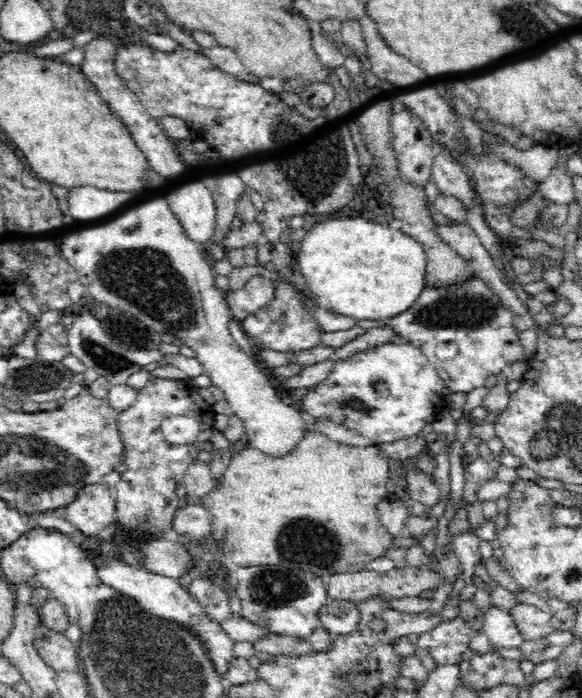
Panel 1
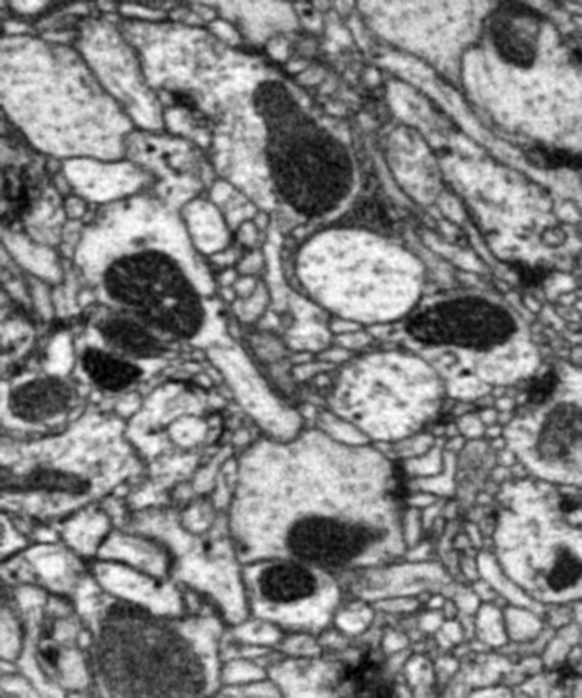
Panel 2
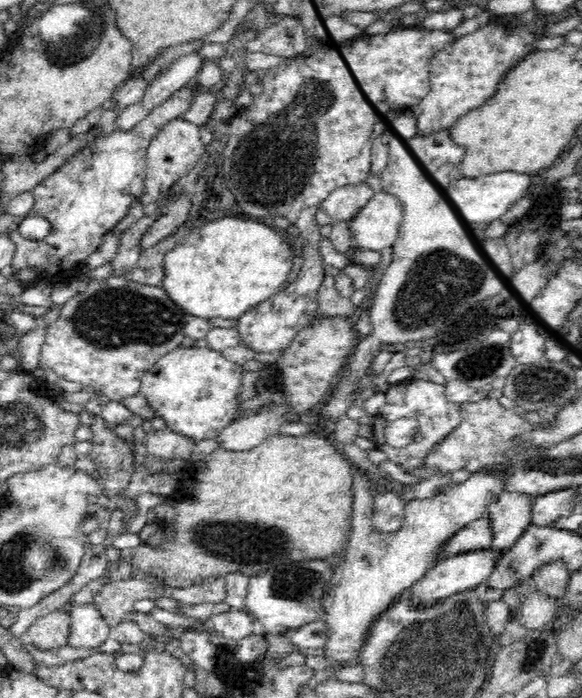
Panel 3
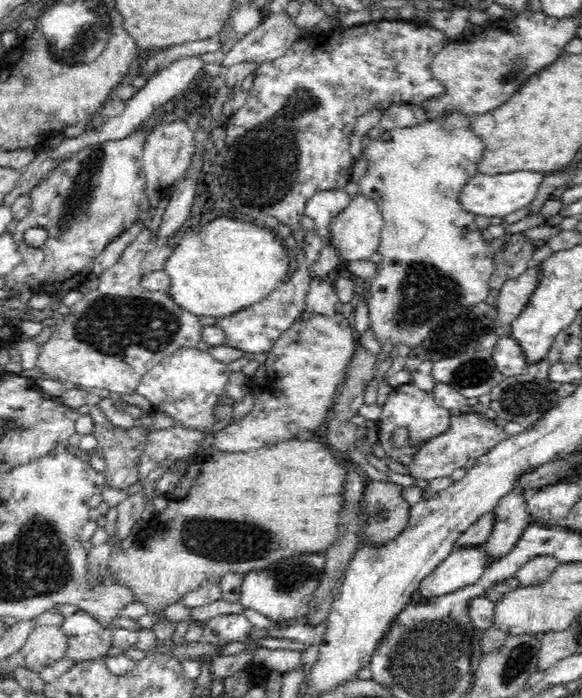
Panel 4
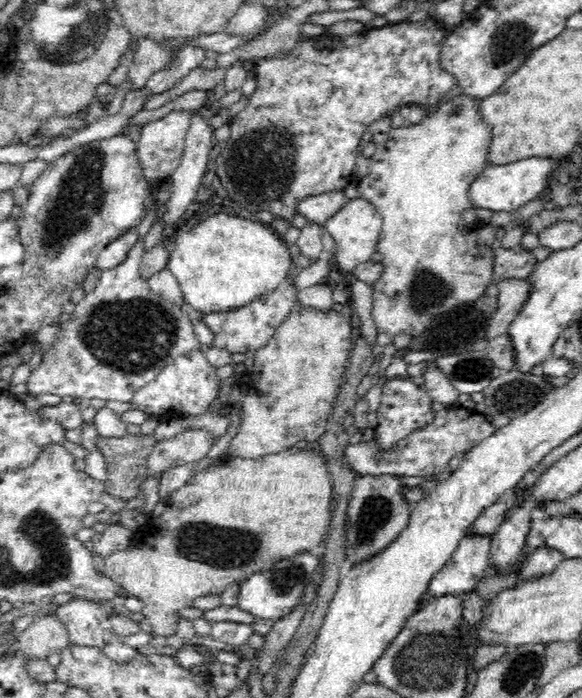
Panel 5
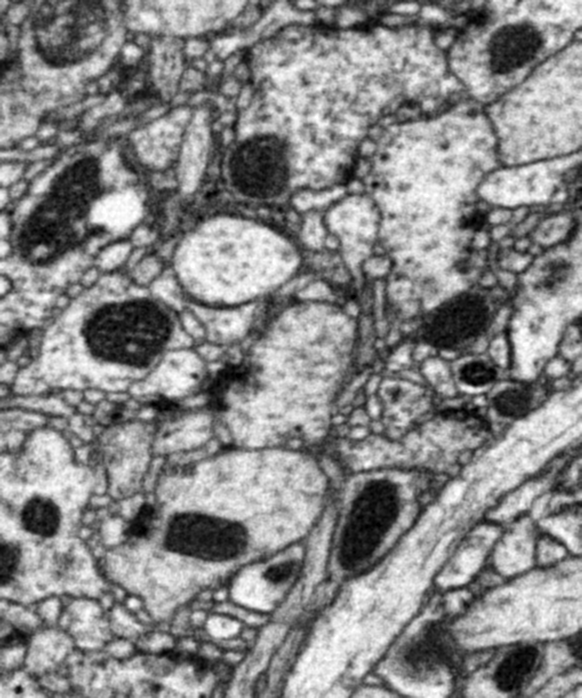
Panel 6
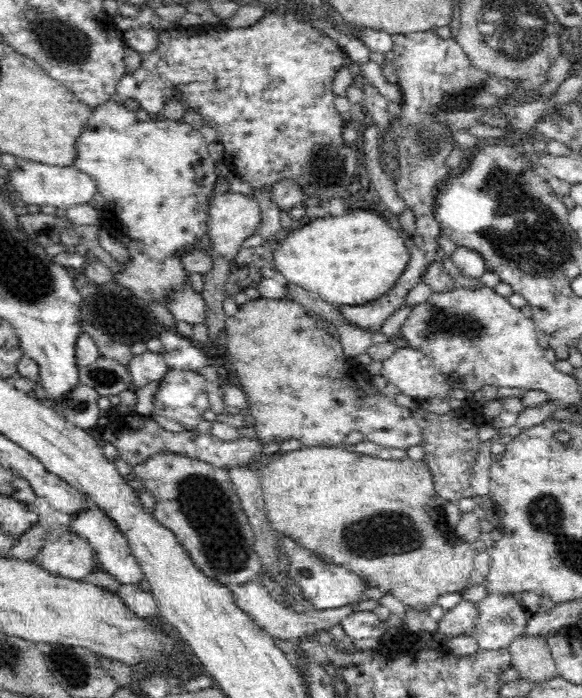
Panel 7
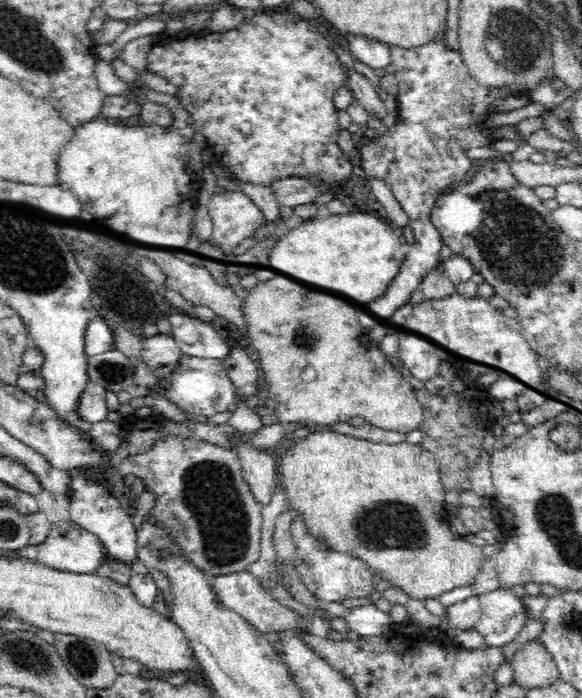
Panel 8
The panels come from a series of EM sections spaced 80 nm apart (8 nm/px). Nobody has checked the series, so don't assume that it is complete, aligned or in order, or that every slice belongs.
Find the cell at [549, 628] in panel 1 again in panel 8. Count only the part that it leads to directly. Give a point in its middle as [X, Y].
[533, 668]

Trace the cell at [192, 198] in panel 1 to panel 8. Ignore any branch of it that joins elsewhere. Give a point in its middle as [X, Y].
[235, 216]

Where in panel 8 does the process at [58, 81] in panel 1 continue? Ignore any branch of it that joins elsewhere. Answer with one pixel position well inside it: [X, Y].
[4, 131]

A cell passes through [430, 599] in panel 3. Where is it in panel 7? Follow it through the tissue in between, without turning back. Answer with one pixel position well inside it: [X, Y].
[95, 526]

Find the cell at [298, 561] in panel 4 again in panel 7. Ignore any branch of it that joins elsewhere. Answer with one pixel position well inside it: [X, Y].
[325, 585]

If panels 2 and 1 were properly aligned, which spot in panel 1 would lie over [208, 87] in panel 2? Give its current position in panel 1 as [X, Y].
[215, 117]

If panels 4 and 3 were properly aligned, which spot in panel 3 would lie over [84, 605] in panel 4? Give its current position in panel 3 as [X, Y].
[88, 596]

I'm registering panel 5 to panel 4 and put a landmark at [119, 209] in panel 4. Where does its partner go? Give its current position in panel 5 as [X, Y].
[118, 204]

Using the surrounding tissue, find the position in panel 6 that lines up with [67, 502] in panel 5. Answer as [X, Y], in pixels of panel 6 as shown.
[66, 497]

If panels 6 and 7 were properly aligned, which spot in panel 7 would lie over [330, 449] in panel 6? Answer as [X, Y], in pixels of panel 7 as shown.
[251, 449]

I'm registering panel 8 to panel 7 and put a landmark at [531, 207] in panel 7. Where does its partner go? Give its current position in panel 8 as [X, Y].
[519, 211]

